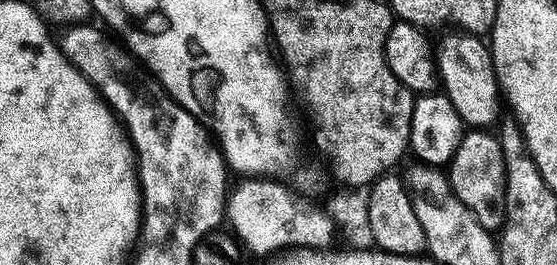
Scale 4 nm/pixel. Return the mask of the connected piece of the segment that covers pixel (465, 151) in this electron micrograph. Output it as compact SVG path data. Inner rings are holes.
M469 130L450 159L446 176L454 196L469 208L487 229L501 228L505 212L506 167L503 165L501 140L489 130Z

